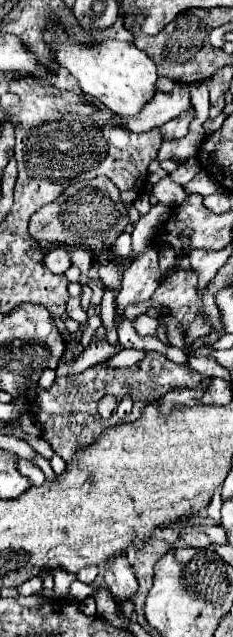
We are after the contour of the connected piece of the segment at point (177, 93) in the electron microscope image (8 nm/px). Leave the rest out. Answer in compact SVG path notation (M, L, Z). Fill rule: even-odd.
M175 84L175 88L167 94L157 92L155 98L137 116L131 116L131 118L117 116L115 122L129 128L131 132L145 132L151 128L161 128L165 122L181 116L187 110L191 110L189 86Z

